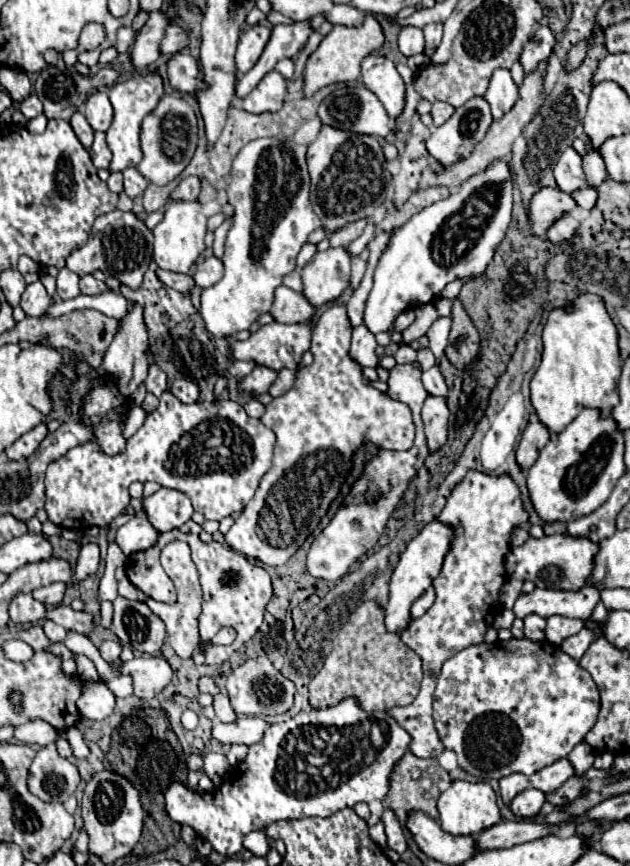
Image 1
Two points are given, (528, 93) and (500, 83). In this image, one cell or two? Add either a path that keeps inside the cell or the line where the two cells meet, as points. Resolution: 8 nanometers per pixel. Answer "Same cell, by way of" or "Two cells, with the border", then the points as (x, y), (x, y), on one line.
Two cells, with the border (494, 120), (501, 119), (513, 108), (519, 97), (518, 87)

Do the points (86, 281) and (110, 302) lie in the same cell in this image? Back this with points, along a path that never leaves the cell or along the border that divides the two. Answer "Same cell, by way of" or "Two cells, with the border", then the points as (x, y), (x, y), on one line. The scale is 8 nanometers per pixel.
Two cells, with the border (81, 294), (86, 294), (87, 296), (98, 296), (99, 294), (106, 292), (108, 289)

